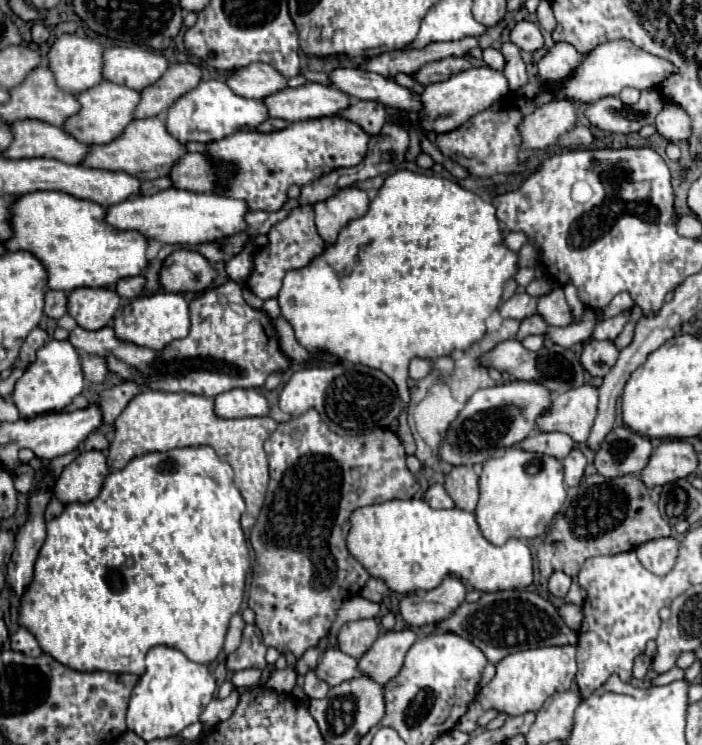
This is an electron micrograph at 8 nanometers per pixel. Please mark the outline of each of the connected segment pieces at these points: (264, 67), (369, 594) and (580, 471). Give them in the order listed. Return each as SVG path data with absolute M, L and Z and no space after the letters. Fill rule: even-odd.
M254 62L244 70L236 70L226 82L232 86L232 90L236 90L236 94L244 94L244 98L256 100L264 100L288 88L288 80L274 66L264 62Z
M370 578L364 588L360 590L360 596L372 600L372 602L382 602L386 596L390 596L392 590L386 586L386 582L382 578Z
M572 448L570 454L562 460L564 464L564 482L566 486L578 486L580 478L584 476L584 470L586 470L586 456L578 450L578 448Z

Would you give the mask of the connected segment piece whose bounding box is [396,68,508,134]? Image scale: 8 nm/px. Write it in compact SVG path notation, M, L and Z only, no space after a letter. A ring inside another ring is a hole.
M472 68L472 70L466 70L464 74L454 74L446 82L426 86L424 94L420 96L420 102L422 102L420 118L418 120L400 118L396 120L396 124L418 126L424 132L434 132L434 134L452 132L452 130L458 130L468 118L472 118L480 110L486 110L488 106L492 106L492 102L500 100L506 92L508 92L508 82L502 72L492 68Z

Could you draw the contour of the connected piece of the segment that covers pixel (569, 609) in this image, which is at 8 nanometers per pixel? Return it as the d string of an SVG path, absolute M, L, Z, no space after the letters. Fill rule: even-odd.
M564 604L562 608L558 608L560 616L564 618L566 626L572 628L574 632L580 630L580 624L582 624L582 606L576 606L576 604Z

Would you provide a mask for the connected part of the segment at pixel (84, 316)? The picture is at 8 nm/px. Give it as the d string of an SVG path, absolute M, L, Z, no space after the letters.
M80 288L68 296L68 314L86 330L100 330L120 310L120 296L114 288Z

